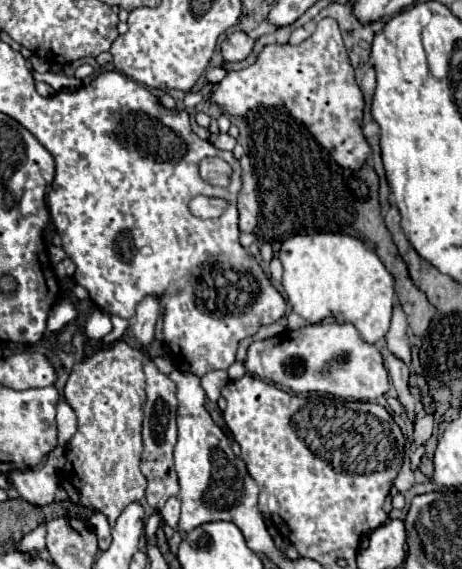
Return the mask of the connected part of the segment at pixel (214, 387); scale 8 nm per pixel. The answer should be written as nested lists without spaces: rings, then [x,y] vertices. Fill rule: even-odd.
[[[210,371],[200,381],[202,381],[202,389],[206,391],[208,399],[212,403],[216,403],[220,399],[220,389],[228,383],[228,375],[226,375],[226,371]]]

